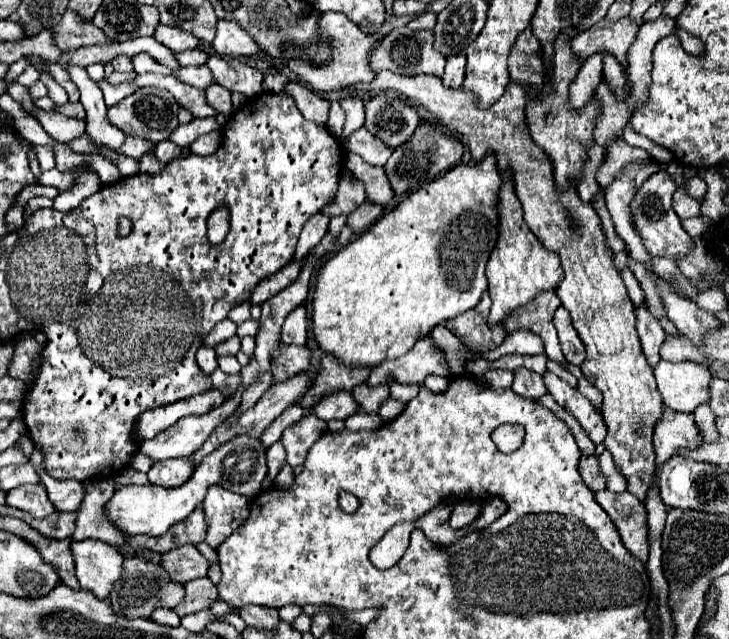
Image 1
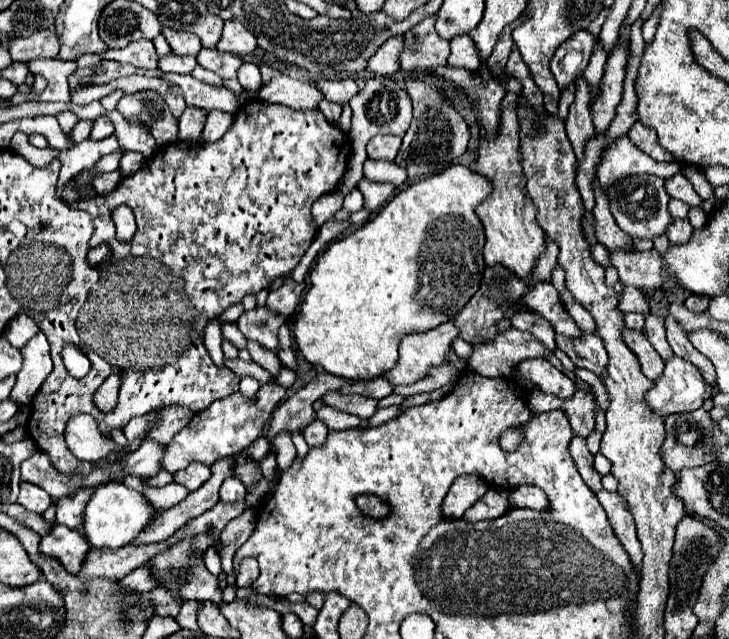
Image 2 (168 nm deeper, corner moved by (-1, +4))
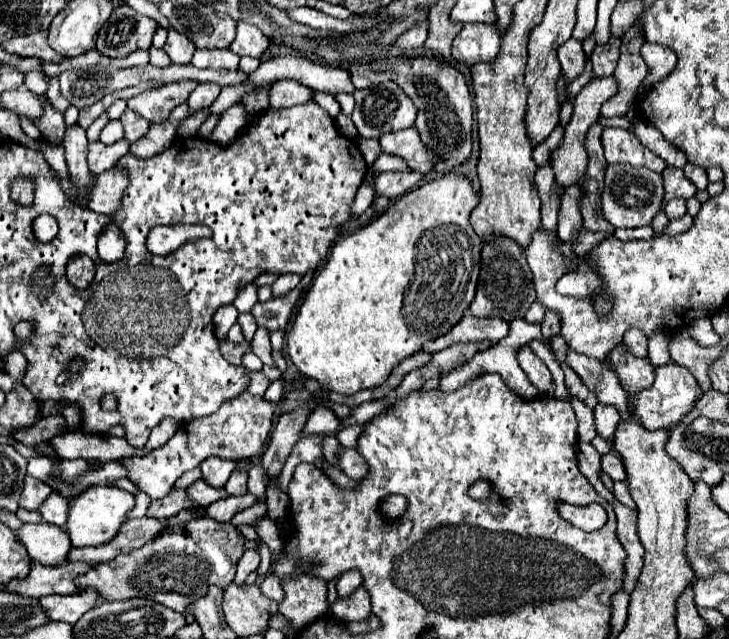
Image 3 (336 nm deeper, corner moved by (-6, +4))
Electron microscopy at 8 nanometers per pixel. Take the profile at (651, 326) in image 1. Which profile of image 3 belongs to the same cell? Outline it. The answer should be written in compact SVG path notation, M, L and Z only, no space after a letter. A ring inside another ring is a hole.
M624 343L616 345L610 361L612 361L612 367L622 381L622 387L630 395L634 395L642 389L648 389L654 383L656 367L650 363L648 357L632 355L632 351Z

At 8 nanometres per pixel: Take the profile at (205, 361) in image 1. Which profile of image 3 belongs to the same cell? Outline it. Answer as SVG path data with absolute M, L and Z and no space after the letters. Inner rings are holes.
M226 305L226 307L220 307L214 315L214 335L218 341L224 341L230 327L236 323L236 317L238 317L238 311L234 305Z

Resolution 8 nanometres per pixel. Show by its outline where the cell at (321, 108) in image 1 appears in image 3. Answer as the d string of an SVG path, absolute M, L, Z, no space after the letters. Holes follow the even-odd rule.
M276 81L268 93L270 107L274 107L274 109L302 105L312 99L314 99L314 91L310 87L298 85L298 81Z

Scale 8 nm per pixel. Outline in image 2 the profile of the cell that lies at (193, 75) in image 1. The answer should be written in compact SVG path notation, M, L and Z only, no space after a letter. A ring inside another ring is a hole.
M165 55L165 57L159 57L159 69L163 73L191 73L195 69L197 61L195 57L179 57L179 55Z

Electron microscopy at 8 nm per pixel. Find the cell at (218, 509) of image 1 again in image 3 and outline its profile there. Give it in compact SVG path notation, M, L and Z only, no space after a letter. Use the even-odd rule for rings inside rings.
M234 471L226 483L226 491L228 495L246 495L248 493L248 487L246 487L246 481L248 481L248 475L246 471Z

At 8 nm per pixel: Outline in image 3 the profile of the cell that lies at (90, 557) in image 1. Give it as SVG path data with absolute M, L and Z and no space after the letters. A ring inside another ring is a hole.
M26 523L22 525L18 535L34 561L50 567L66 565L70 561L68 555L72 543L68 533L64 533L64 529L50 523L38 523L38 525Z

